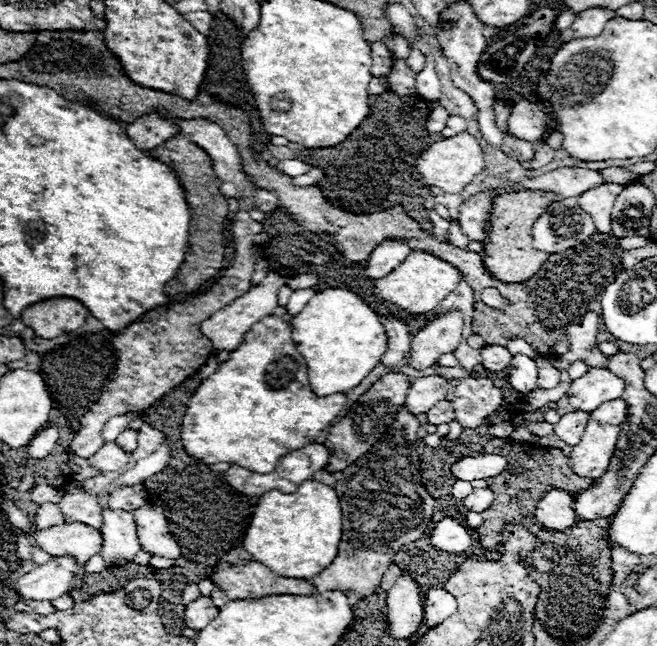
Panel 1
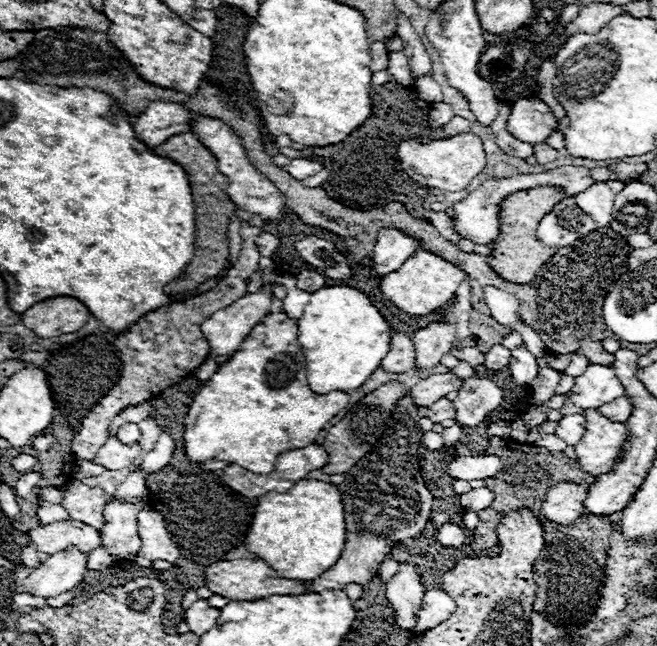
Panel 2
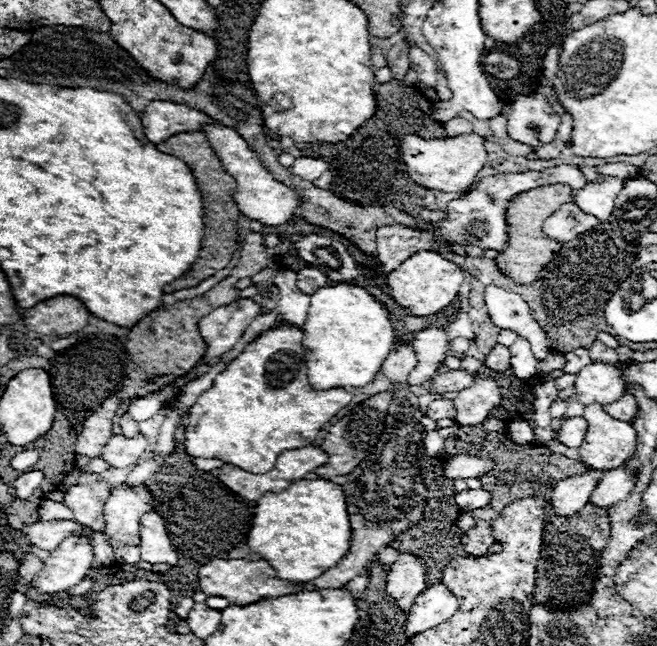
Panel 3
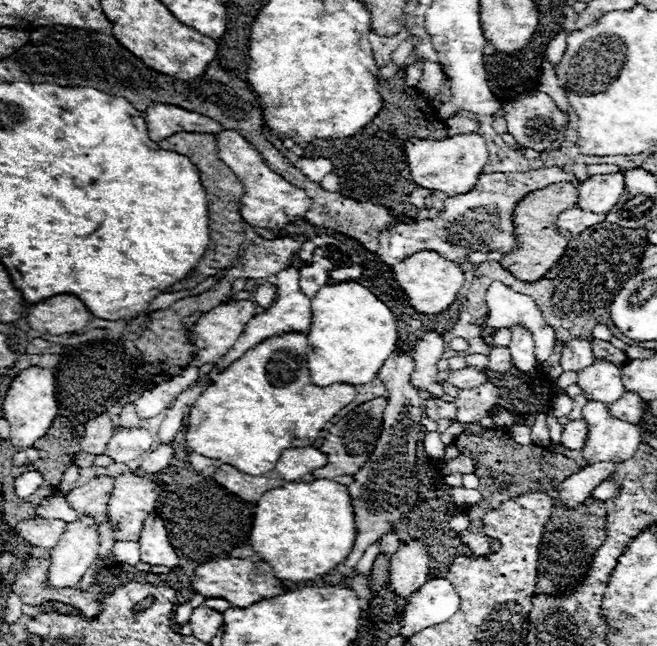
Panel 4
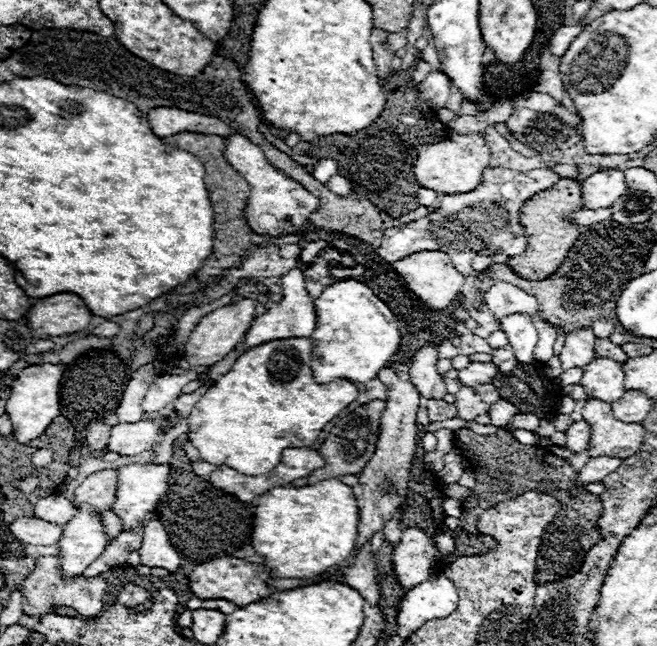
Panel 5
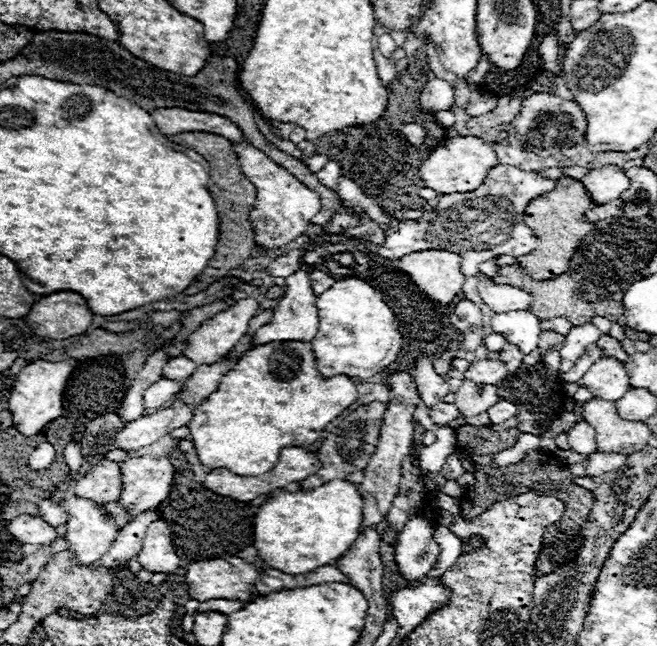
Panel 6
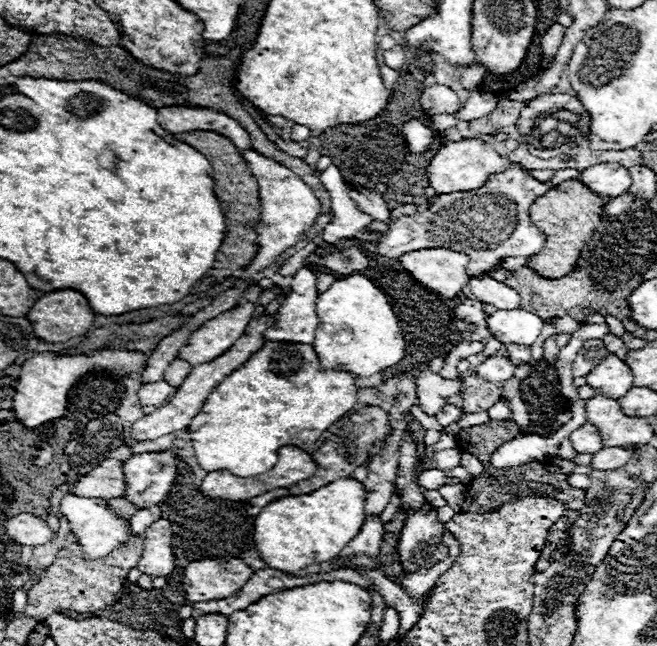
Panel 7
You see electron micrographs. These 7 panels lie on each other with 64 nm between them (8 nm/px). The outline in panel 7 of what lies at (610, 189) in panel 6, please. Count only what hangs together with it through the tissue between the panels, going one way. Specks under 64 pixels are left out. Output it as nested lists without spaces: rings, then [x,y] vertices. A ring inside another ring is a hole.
[[[596,164],[582,172],[580,182],[598,196],[616,198],[628,192],[632,178],[628,170],[620,164]]]

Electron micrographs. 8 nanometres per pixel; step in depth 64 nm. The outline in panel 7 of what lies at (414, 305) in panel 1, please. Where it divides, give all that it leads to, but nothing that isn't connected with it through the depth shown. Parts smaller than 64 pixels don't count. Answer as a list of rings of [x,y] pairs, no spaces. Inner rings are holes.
[[[414,250],[404,254],[400,262],[404,270],[410,272],[422,286],[444,298],[454,298],[470,280],[466,274],[468,256],[454,250]]]

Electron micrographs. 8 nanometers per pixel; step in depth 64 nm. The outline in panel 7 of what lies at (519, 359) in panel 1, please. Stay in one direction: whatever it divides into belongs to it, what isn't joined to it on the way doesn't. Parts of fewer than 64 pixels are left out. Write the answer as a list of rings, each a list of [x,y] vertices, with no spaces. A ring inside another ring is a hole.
[[[522,308],[496,310],[494,314],[488,316],[488,328],[498,340],[522,346],[532,346],[538,340],[542,326],[544,326],[542,318]]]

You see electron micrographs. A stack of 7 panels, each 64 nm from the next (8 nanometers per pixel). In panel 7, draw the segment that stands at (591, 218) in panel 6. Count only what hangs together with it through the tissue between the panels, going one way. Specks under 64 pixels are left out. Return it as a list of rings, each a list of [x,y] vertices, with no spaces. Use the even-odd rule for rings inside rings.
[[[622,194],[622,196],[606,202],[606,206],[602,208],[602,216],[618,216],[618,214],[624,214],[624,212],[630,210],[632,202],[634,202],[634,196]]]

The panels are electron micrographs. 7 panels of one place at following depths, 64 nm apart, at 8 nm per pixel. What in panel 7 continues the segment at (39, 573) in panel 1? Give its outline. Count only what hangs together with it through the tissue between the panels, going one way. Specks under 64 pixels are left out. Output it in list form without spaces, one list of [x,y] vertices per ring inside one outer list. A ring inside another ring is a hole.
[[[66,494],[62,498],[60,512],[66,516],[66,520],[70,524],[70,532],[74,534],[76,542],[82,546],[84,558],[88,558],[88,560],[96,560],[96,558],[108,556],[114,548],[118,548],[128,538],[128,532],[130,532],[128,522],[124,518],[120,518],[114,510],[110,510],[106,500],[82,498],[82,496]]]

